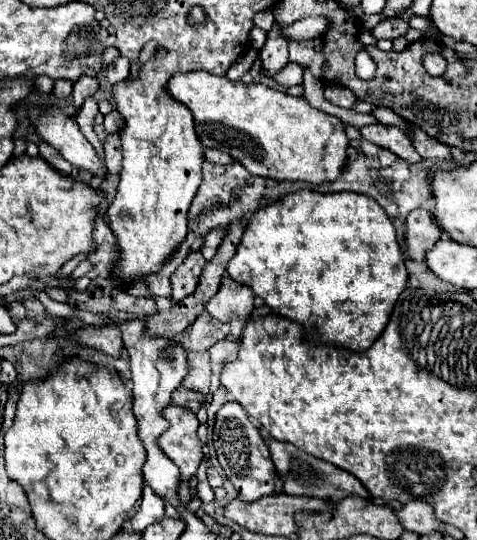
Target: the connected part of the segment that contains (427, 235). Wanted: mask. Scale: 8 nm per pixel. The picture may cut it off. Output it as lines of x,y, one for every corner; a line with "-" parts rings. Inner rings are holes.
414,209
406,217
406,233
404,233
404,255
416,263
424,261
424,255
432,245
440,239
442,231
432,221
432,215
422,209

